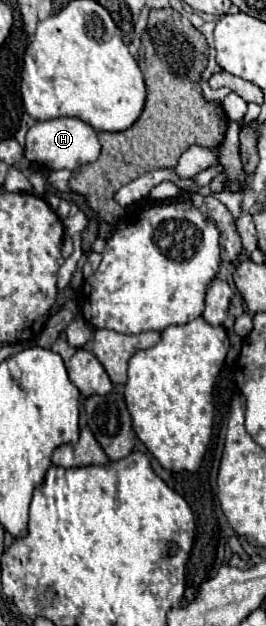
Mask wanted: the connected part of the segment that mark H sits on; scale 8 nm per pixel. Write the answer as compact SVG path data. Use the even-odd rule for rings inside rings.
M58 117L50 121L36 121L26 133L26 159L30 163L44 165L48 169L78 169L80 165L92 163L100 155L100 143L96 131L82 119Z

